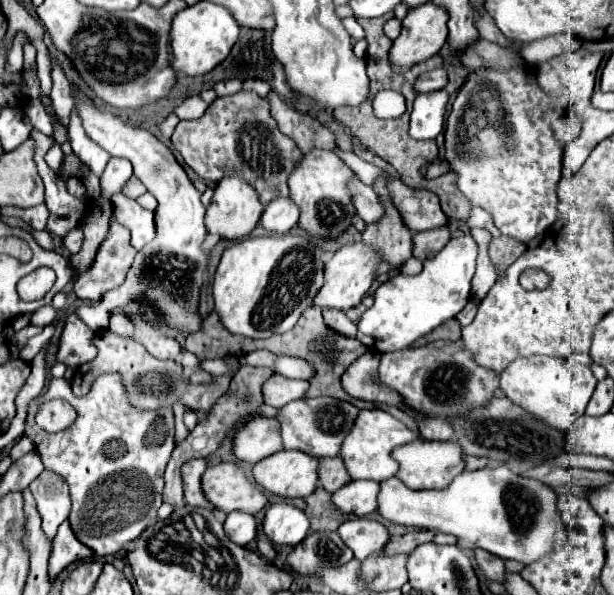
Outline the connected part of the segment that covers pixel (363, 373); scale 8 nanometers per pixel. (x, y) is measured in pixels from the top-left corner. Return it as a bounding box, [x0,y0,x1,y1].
[342,351,400,407]

